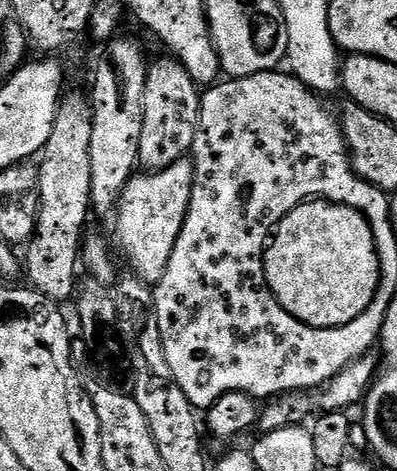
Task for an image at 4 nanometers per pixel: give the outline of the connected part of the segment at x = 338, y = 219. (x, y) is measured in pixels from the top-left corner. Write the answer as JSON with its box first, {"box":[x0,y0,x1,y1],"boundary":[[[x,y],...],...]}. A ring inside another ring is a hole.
{"box":[263,200,379,328],"boundary":[[[308,200],[289,212],[275,227],[263,254],[267,286],[273,296],[297,320],[313,328],[337,328],[357,320],[379,287],[379,261],[373,228],[361,212],[342,206],[338,200]]]}

